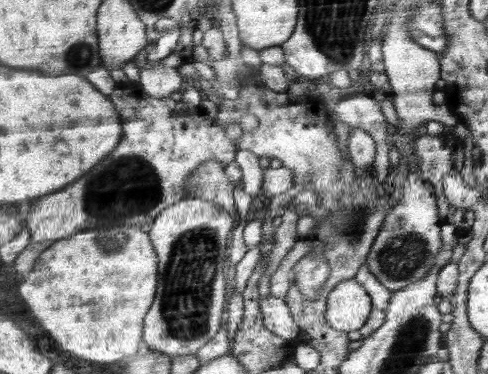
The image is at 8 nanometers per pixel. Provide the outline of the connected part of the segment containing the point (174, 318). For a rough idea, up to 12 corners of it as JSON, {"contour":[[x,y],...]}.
{"contour":[[201,197],[150,231],[145,343],[198,354],[221,330],[233,217]]}

